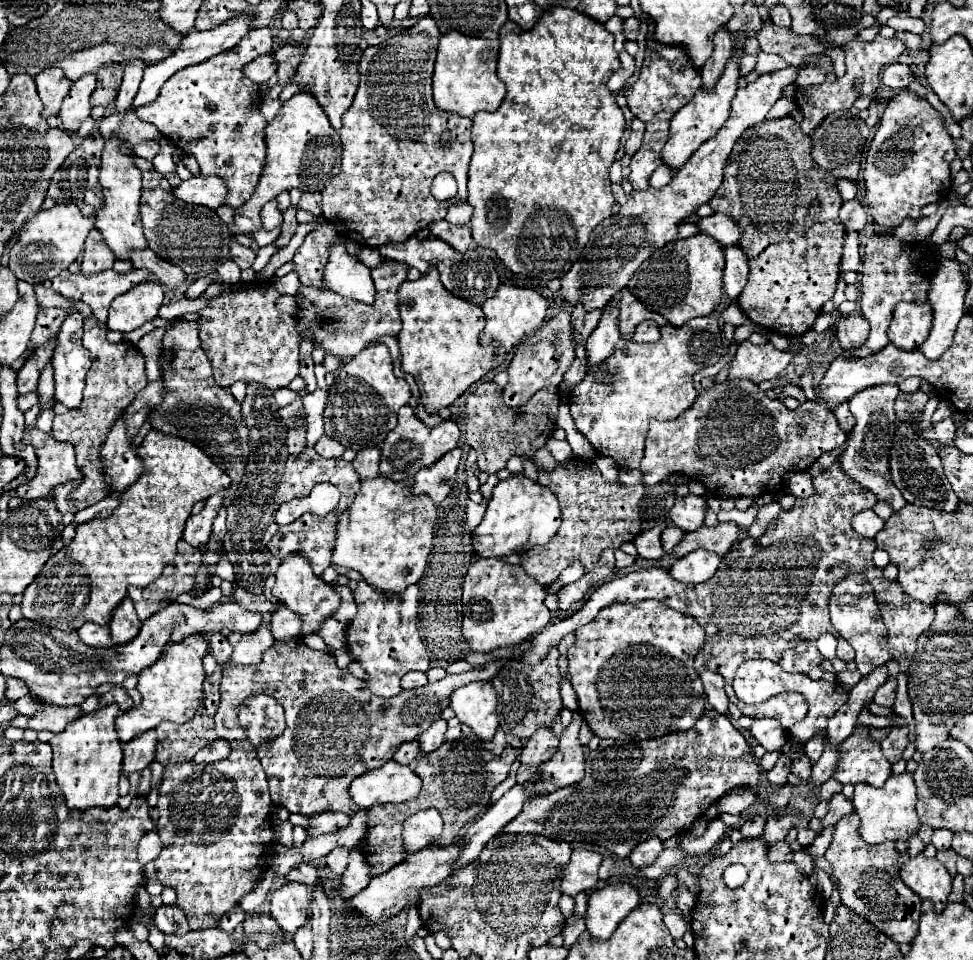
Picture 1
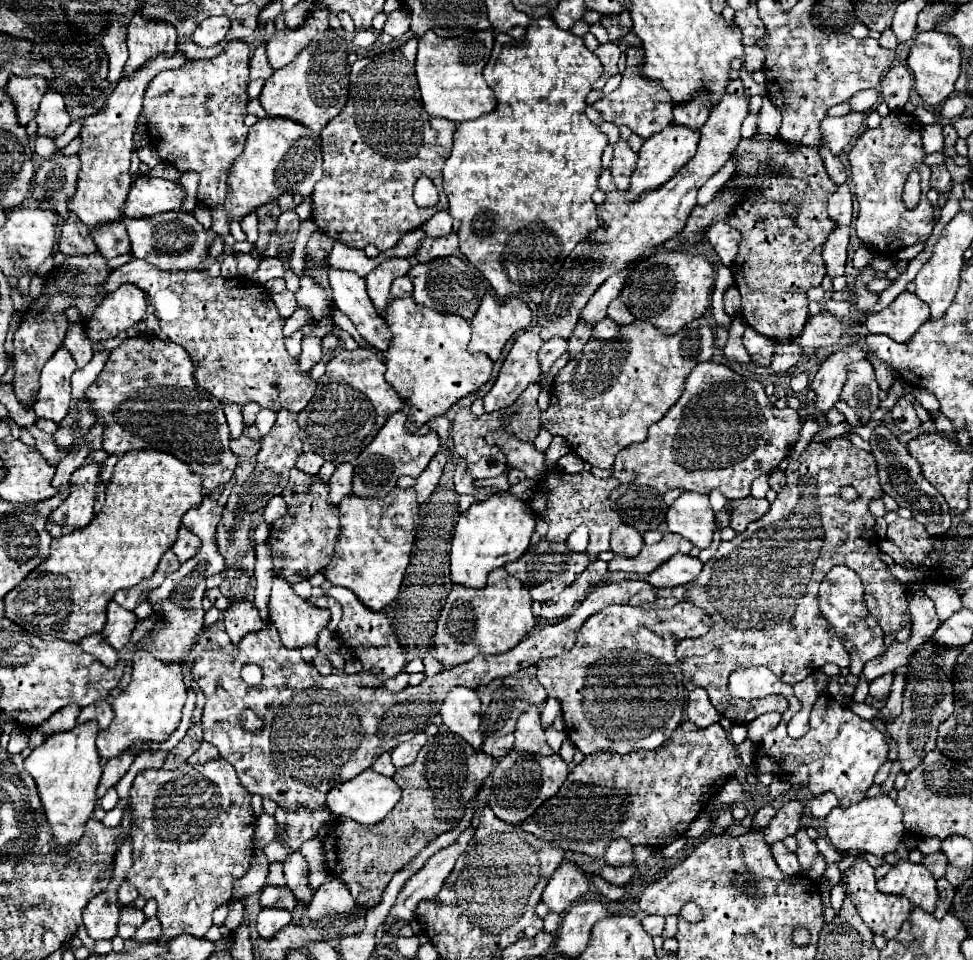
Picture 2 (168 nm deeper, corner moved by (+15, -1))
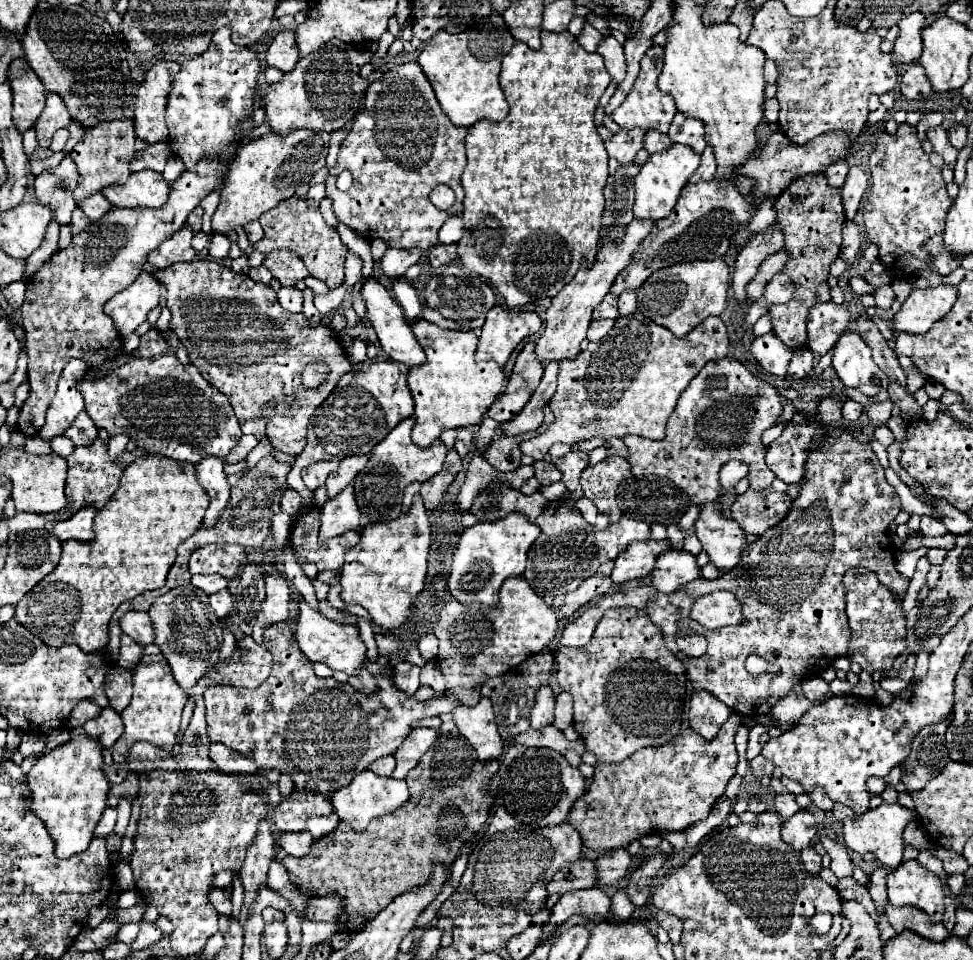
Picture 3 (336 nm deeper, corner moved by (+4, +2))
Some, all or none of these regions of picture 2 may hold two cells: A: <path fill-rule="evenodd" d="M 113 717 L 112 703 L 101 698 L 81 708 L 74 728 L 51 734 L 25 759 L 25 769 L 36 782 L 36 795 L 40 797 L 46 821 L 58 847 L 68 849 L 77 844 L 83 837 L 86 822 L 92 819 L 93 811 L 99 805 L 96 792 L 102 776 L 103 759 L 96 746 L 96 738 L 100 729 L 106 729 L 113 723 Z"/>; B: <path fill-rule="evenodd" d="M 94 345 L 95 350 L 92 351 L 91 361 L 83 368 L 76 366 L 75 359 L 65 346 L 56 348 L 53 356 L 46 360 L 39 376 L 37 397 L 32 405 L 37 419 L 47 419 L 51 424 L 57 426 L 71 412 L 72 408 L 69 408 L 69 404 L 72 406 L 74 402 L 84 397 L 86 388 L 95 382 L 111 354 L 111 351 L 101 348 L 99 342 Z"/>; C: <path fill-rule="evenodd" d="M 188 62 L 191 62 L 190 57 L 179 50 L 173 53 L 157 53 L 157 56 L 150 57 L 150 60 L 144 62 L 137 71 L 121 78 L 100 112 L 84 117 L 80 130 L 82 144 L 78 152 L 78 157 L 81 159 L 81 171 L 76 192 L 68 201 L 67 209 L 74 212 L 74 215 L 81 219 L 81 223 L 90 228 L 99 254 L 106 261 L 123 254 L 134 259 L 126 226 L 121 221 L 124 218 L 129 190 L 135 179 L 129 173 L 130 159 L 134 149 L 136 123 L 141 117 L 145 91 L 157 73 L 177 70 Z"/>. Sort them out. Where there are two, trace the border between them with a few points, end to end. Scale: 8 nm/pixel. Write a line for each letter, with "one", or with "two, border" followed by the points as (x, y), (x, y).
A: two, border (76, 723), (93, 719), (98, 724), (99, 729)
B: two, border (78, 368), (69, 378), (71, 384), (70, 398), (73, 402)
C: two, border (120, 222), (104, 225), (91, 231)

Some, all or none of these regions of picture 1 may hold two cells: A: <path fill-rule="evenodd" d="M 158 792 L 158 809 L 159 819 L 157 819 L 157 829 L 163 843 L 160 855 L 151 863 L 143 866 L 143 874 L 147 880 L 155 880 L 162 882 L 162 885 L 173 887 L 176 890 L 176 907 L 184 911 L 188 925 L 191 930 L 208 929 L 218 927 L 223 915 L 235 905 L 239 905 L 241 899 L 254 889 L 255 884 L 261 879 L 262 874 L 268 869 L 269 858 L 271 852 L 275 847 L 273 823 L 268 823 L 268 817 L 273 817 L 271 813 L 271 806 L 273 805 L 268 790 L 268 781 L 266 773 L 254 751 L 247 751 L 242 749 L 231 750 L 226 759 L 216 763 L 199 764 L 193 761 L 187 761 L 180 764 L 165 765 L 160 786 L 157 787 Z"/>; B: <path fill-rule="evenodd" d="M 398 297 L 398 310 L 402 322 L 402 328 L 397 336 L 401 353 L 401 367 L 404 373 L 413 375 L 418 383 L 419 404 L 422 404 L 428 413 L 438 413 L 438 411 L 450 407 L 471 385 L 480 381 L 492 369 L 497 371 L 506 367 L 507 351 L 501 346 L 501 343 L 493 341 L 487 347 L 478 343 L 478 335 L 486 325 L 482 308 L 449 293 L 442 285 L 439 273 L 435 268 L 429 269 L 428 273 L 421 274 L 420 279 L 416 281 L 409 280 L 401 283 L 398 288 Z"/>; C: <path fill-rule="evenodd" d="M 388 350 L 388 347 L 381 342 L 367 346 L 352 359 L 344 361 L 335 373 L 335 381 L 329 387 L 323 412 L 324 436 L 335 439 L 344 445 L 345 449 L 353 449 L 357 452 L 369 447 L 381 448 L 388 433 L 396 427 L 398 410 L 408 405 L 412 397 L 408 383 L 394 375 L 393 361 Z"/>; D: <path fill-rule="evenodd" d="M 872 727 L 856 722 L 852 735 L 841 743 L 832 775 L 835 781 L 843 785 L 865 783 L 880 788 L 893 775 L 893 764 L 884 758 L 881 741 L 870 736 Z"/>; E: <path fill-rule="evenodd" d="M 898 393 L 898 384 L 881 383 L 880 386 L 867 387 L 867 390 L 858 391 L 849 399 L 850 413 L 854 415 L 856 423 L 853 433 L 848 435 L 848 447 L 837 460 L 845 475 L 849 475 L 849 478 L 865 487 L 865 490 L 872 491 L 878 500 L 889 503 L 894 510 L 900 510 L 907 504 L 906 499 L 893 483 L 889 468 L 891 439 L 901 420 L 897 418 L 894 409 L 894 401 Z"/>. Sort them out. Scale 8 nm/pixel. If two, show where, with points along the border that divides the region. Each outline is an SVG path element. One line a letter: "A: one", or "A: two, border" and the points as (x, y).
A: one
B: one
C: one
D: one
E: one

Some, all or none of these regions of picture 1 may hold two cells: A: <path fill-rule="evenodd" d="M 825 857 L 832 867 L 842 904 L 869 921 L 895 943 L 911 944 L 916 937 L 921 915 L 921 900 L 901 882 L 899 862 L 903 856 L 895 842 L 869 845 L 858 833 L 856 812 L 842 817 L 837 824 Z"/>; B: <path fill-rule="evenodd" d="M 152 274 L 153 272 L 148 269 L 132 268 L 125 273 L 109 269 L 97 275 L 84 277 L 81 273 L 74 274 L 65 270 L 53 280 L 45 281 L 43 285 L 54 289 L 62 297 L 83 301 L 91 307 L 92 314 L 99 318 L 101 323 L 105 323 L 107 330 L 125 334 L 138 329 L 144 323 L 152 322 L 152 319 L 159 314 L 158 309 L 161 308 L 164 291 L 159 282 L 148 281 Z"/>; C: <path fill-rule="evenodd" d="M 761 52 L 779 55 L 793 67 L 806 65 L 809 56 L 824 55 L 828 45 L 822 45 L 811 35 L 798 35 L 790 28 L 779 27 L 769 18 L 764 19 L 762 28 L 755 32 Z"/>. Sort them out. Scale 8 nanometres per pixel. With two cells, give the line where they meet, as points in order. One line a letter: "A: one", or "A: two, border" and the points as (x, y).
A: one
B: two, border (147, 281), (142, 281), (118, 295), (107, 309), (106, 322)
C: one

